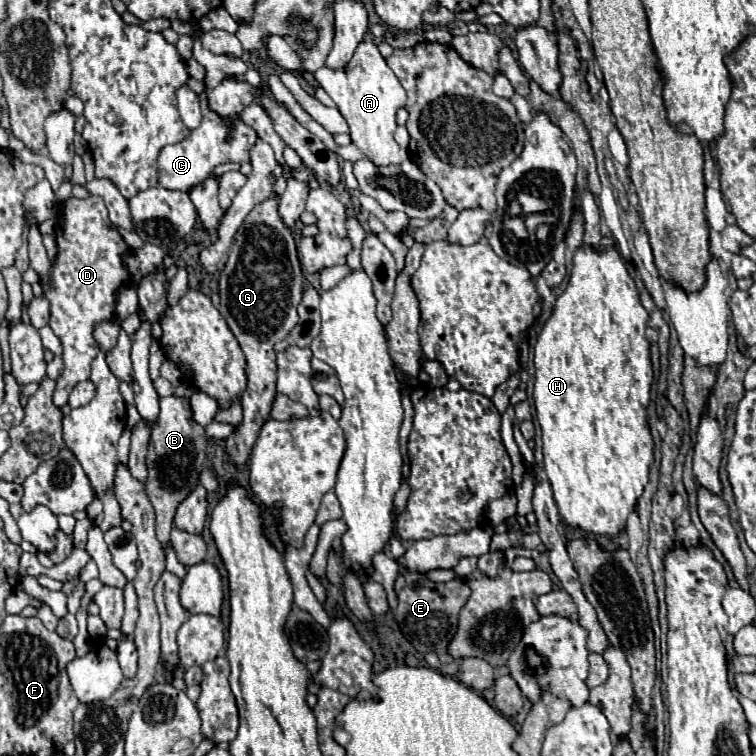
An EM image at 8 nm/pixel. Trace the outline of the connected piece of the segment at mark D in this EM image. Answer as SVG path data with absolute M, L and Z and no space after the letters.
M102 197L68 199L62 207L56 243L58 255L52 265L52 283L42 283L42 287L44 297L50 301L50 327L64 347L64 371L56 381L52 397L56 407L64 407L72 387L90 377L90 363L98 351L92 337L94 325L114 317L116 293L130 281L130 275L122 263L128 245L122 241L118 231L110 227Z

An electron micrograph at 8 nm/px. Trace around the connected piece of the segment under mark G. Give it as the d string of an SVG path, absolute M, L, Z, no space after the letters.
M272 195L268 201L256 205L250 215L244 219L244 225L240 227L240 231L236 233L236 243L232 245L228 257L226 257L226 265L220 271L220 315L226 319L230 331L234 333L234 337L238 339L242 353L246 357L246 389L242 393L242 407L244 407L244 421L240 423L238 431L234 435L230 435L226 439L226 451L230 455L230 459L236 465L246 465L250 451L258 439L258 431L262 427L262 423L270 417L270 409L272 409L272 401L276 395L276 353L274 353L274 345L282 339L286 339L286 335L292 331L292 327L298 323L298 313L296 307L302 299L302 269L300 269L300 261L296 257L296 245L294 245L294 237L290 233L290 229L282 223L280 215L278 215L278 197Z

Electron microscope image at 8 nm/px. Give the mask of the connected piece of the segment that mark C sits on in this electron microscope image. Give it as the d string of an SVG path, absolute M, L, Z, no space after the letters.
M206 93L200 95L200 103L202 103L202 123L198 129L192 129L188 133L188 137L176 145L166 145L158 157L158 185L164 189L172 189L172 191L190 191L192 187L200 185L200 181L204 181L208 177L208 173L222 163L228 161L236 161L236 163L248 163L250 155L248 149L254 145L254 141L258 139L256 131L248 125L244 125L242 121L236 121L232 131L226 131L222 119L208 109L208 101L206 101Z

